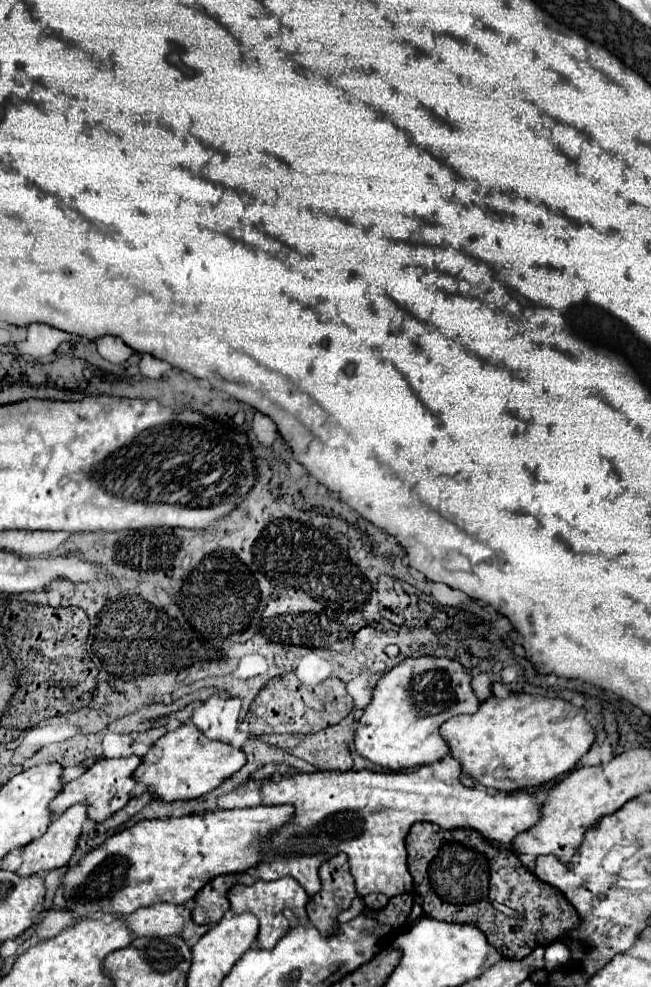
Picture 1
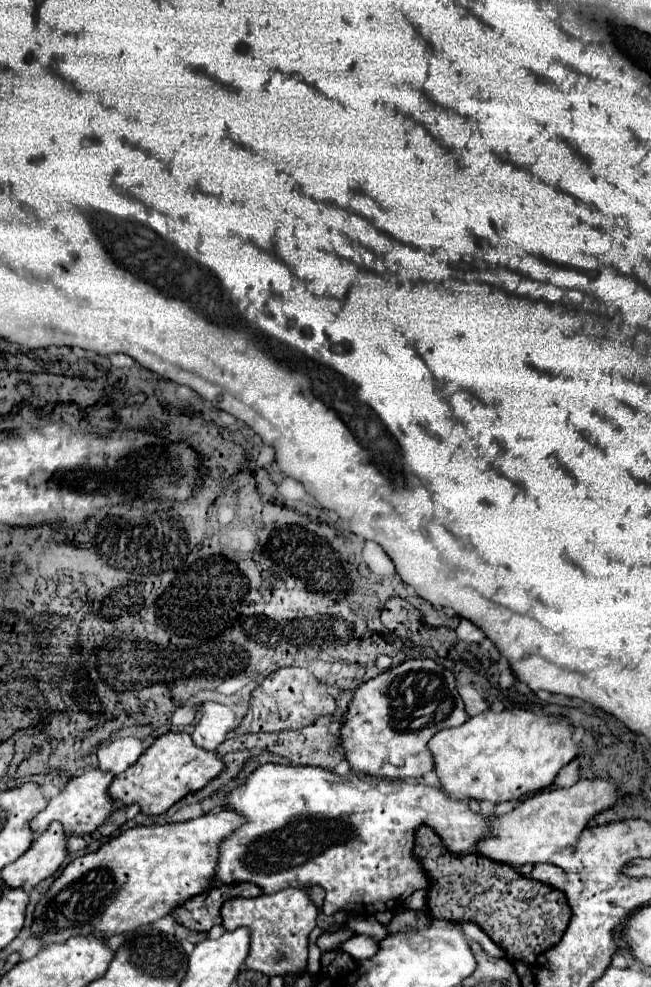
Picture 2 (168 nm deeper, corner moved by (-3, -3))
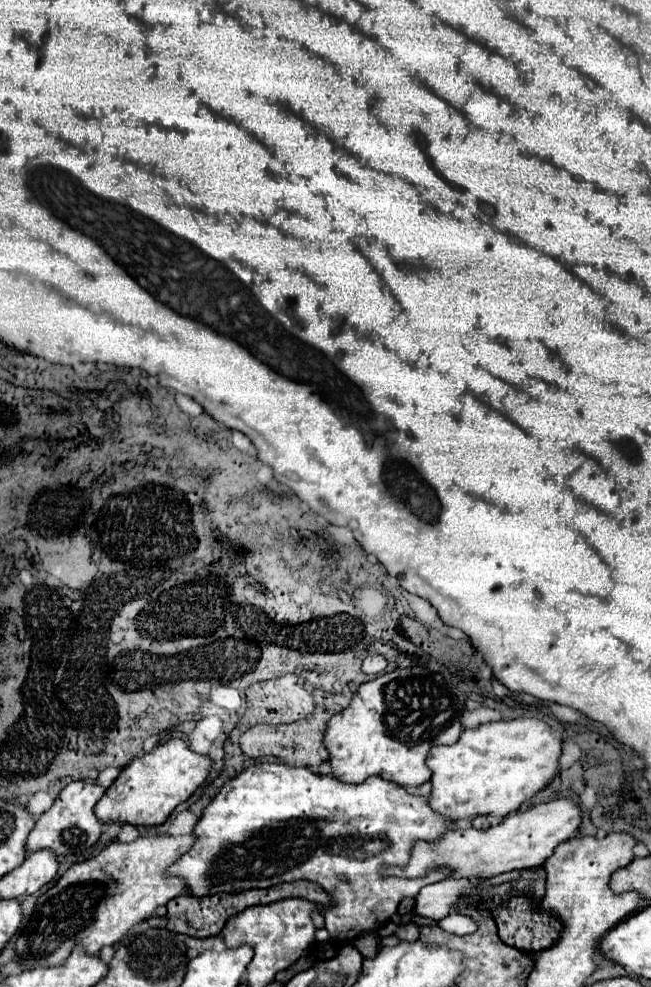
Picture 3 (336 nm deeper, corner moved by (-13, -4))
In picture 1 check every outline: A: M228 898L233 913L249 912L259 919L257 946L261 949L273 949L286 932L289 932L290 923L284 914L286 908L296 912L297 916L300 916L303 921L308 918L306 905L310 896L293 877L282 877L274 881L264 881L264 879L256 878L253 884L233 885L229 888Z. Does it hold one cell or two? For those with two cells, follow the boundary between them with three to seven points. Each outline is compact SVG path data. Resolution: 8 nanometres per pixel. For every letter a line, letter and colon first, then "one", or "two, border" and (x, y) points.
A: one

